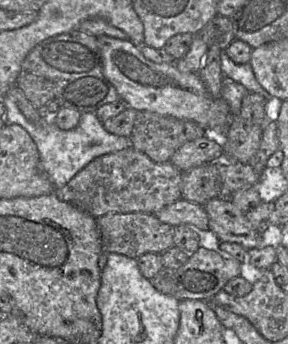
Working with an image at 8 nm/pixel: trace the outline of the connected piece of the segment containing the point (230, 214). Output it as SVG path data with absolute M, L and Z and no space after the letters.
M229 197L213 198L203 207L209 218L208 229L216 234L220 242L236 242L247 250L259 247L261 232Z

